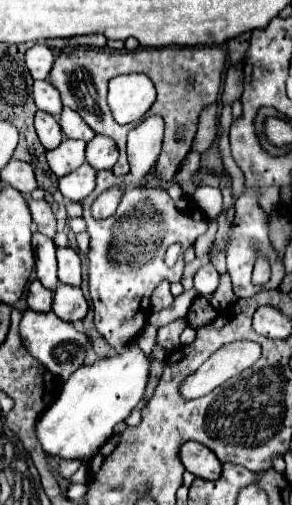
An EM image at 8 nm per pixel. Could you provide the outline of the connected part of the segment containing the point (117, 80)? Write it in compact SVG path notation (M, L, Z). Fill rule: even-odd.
M142 73L118 75L108 85L108 105L120 125L140 121L154 99L154 85Z

